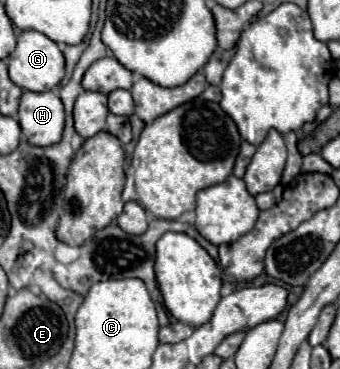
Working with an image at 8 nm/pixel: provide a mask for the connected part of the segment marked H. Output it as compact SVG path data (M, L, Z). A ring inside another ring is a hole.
M25 90L19 106L19 124L33 146L51 146L61 140L65 126L65 110L61 98L47 92Z

